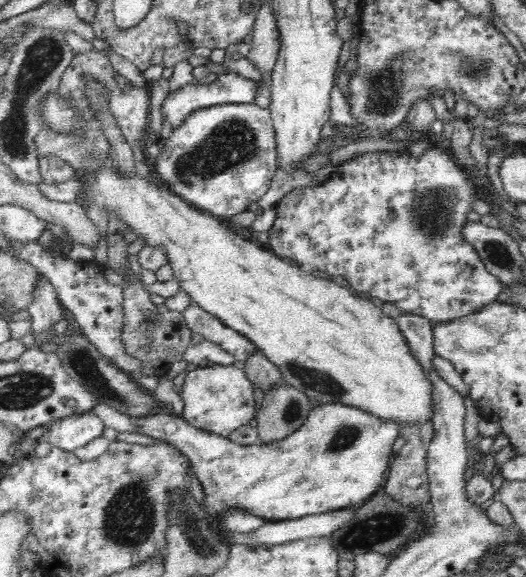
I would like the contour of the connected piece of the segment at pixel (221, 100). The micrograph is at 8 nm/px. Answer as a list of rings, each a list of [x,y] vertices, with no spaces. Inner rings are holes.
[[[229,72],[226,74],[219,74],[218,78],[210,84],[185,84],[176,90],[169,92],[160,106],[160,112],[164,122],[170,126],[171,130],[178,130],[184,122],[188,120],[190,114],[194,114],[197,110],[205,109],[210,106],[218,105],[245,105],[255,101],[255,96],[259,90],[256,82],[247,79],[246,77]]]

